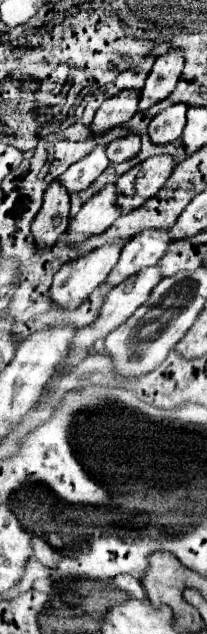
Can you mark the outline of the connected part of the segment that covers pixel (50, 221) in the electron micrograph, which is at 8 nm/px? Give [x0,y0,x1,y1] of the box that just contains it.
[32,180,70,250]

